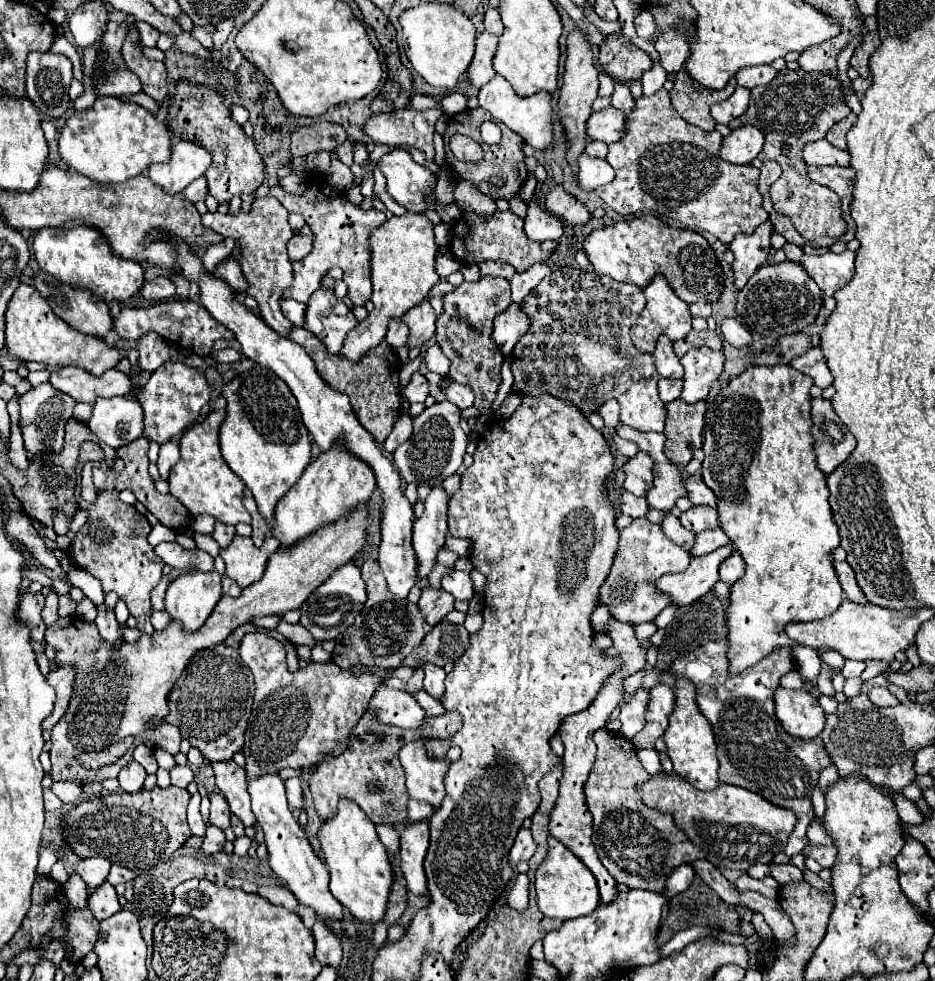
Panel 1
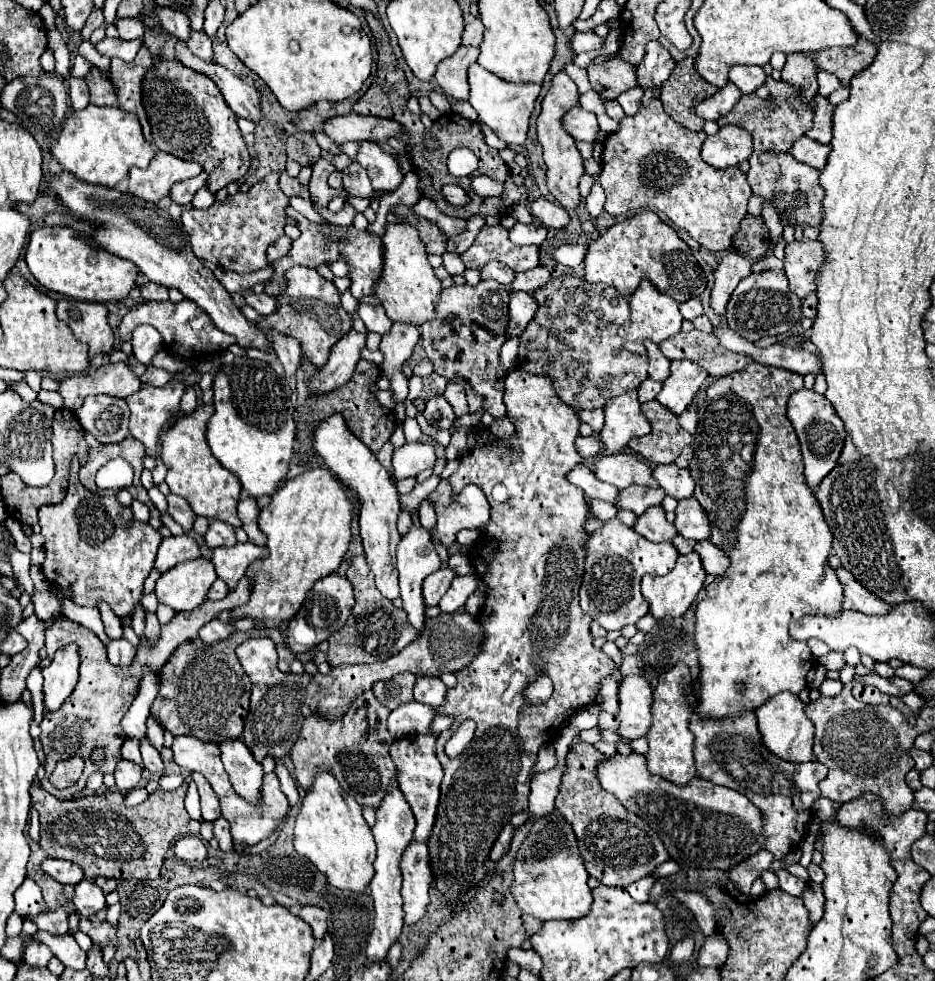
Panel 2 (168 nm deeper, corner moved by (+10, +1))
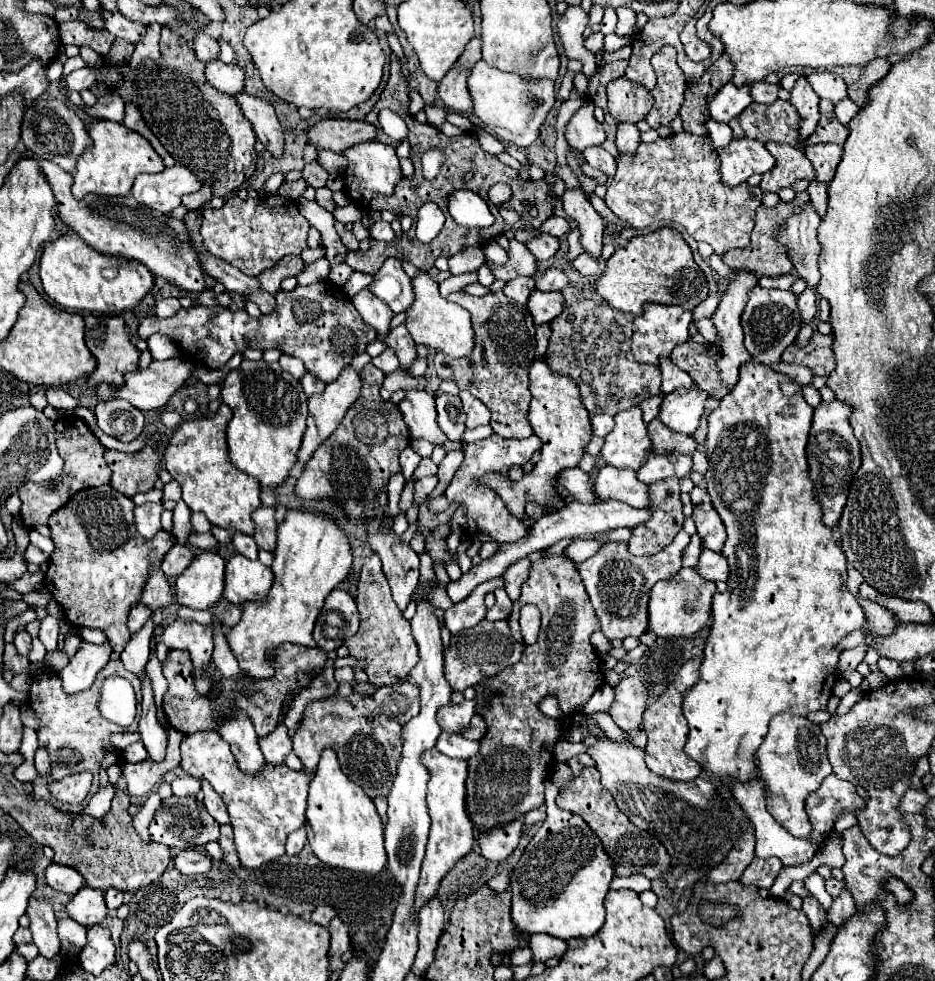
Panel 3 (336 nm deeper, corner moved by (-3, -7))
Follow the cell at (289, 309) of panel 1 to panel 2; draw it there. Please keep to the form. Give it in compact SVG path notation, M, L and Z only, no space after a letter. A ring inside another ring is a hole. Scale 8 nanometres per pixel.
M252 290L242 292L242 296L244 296L246 302L248 302L254 310L258 310L262 316L270 316L270 314L274 314L274 310L278 310L278 304L276 304L276 298L274 298L274 296L254 294Z

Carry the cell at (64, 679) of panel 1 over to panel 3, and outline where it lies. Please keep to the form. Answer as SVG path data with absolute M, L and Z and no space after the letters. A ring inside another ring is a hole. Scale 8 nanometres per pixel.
M83 640L79 650L75 652L75 656L59 672L59 676L63 680L63 690L67 694L75 694L75 692L87 690L87 686L91 686L95 682L97 672L109 662L111 652L113 650L111 650L109 642L91 644L91 642Z

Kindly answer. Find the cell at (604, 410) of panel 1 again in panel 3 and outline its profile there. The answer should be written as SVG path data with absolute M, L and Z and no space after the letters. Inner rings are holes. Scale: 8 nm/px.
M601 414L601 416L591 416L591 426L593 426L593 434L595 436L607 436L613 428L613 416Z

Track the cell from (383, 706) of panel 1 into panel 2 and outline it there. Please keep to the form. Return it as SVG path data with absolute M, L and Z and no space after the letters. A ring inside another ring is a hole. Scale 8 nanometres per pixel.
M412 700L402 708L396 708L390 712L388 732L392 738L402 738L406 734L428 734L432 718L434 718L432 706Z

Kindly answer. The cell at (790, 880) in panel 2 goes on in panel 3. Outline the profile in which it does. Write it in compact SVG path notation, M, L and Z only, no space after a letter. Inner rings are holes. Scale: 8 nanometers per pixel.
M809 896L809 898L803 900L803 912L805 912L807 918L809 918L809 924L811 924L811 928L813 928L813 934L819 934L819 932L825 928L825 924L827 924L825 910L821 908L821 904L819 904L813 896Z

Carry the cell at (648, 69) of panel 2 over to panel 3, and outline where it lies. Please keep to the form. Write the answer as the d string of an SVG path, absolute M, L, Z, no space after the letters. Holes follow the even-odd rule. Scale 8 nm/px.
M663 46L651 58L651 66L657 74L657 86L651 92L655 98L655 106L647 114L645 122L651 128L669 126L677 116L683 104L685 94L685 78L675 62L675 50L671 46Z

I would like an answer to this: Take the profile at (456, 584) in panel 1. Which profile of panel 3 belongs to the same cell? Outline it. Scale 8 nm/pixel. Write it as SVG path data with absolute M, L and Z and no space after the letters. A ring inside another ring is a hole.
M503 576L493 578L491 582L483 582L463 602L453 604L449 610L445 610L443 624L449 628L449 632L451 634L457 634L461 630L467 630L467 628L475 626L479 620L483 620L485 618L485 612L487 612L487 608L483 604L485 594L493 592L495 588L503 588L503 584L505 584Z

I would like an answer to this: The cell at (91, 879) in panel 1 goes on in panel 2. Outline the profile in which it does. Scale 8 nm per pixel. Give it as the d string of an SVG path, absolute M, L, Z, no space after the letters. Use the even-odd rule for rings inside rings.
M46 858L42 862L42 870L46 874L50 874L54 880L58 880L60 884L78 884L84 874L82 874L82 868L80 866L74 866L72 862L66 862L66 860L54 860L54 858Z

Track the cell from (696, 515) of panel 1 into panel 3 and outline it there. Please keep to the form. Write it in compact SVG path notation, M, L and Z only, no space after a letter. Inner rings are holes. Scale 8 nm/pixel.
M703 502L703 504L693 506L693 520L695 520L703 548L721 552L723 542L725 542L725 526L723 526L717 510L713 508L713 504Z

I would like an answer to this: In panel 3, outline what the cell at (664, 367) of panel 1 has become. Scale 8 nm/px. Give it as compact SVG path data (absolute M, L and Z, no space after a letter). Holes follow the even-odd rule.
M661 358L661 392L673 392L677 386L683 386L683 388L691 388L693 386L693 380L687 372L683 372L681 368L677 368L669 358Z

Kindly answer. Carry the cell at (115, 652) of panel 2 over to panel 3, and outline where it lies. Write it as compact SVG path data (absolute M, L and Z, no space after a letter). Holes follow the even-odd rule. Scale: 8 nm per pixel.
M145 676L141 684L143 684L143 712L139 720L141 742L149 752L149 758L161 762L165 758L165 748L167 748L167 730L155 718L155 702L153 702L153 690L149 678Z

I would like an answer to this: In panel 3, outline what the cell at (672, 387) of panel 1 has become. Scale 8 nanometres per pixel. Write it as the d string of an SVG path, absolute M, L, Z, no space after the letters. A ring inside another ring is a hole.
M651 396L639 404L639 408L643 410L643 422L645 424L649 424L653 418L657 418L659 408L661 408L661 400L663 400L661 396Z

